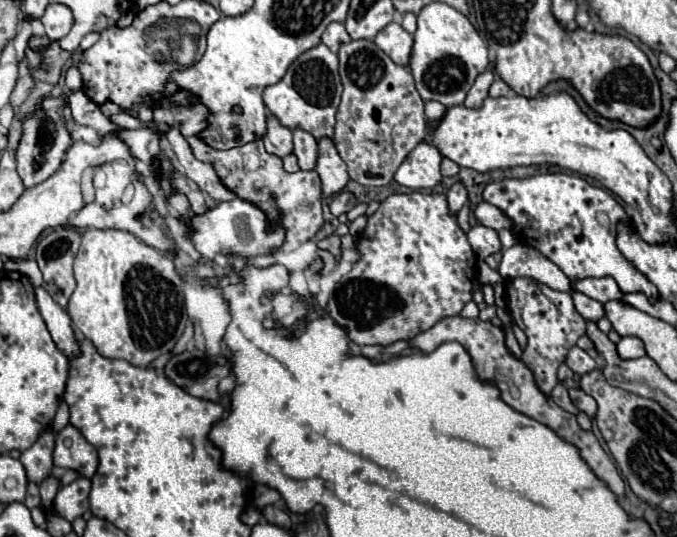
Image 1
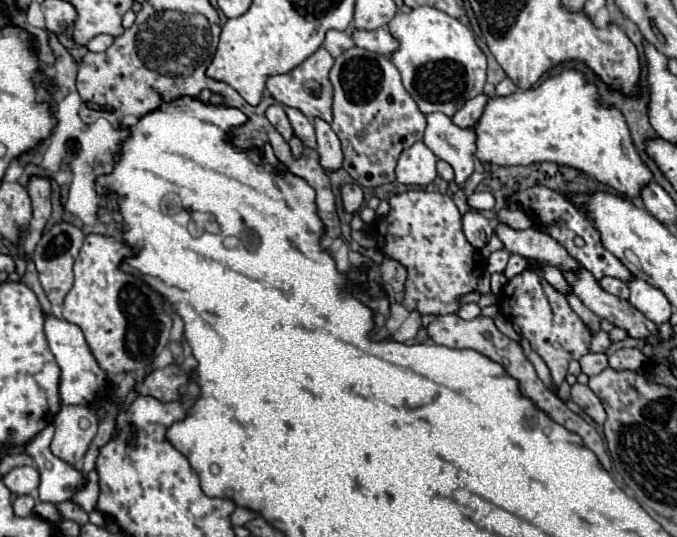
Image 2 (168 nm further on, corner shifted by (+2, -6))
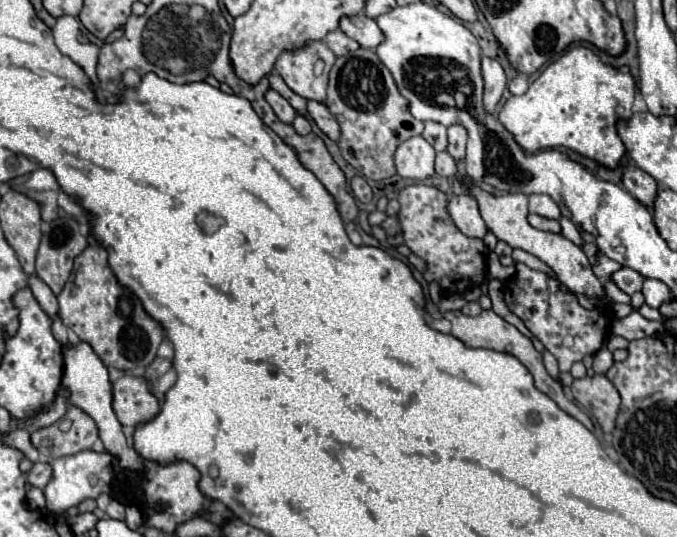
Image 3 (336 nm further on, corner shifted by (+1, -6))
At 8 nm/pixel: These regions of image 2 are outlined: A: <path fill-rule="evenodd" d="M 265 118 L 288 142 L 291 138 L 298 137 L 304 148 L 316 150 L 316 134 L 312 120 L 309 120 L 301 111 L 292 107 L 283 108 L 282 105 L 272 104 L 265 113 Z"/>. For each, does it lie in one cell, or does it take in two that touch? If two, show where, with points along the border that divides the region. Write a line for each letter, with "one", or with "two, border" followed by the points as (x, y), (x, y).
A: two, border (285, 108), (284, 113), (294, 135)

